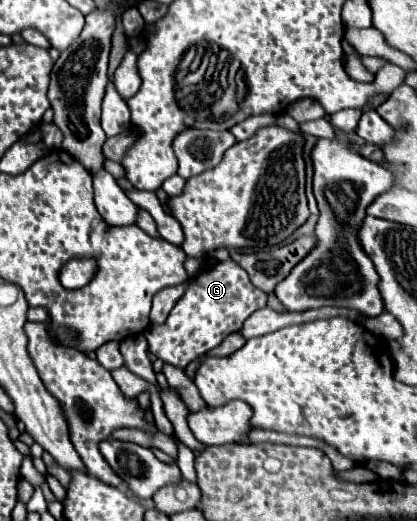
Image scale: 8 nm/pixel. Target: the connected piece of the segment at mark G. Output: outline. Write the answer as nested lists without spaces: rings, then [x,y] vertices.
[[[221,261],[213,269],[201,271],[193,283],[185,289],[181,299],[171,309],[167,321],[163,325],[151,325],[145,331],[145,337],[149,341],[149,351],[161,357],[161,361],[167,361],[179,369],[183,369],[189,361],[209,353],[221,341],[235,331],[241,331],[245,319],[267,305],[267,295],[247,285],[247,271],[239,267],[235,261]]]

